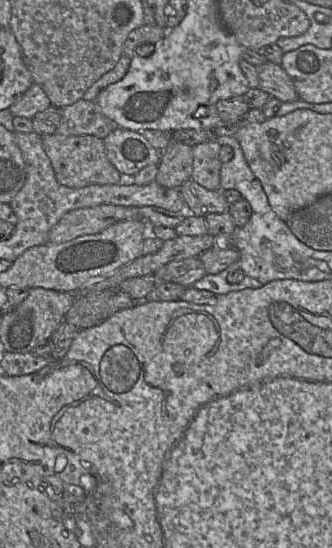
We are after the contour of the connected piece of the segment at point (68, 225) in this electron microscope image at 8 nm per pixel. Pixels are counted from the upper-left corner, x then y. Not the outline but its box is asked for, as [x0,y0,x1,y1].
[48,204,141,243]

